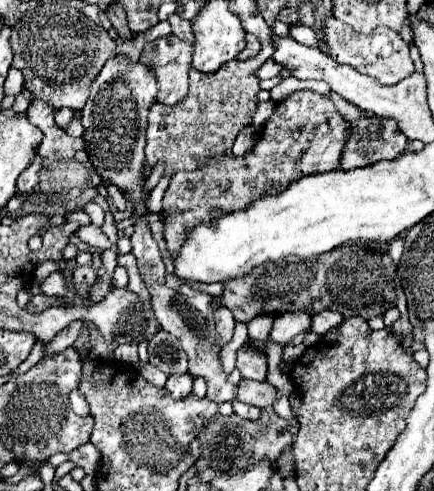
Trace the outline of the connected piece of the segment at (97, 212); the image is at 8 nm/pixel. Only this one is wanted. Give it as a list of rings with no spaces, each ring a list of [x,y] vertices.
[[[94,201],[89,202],[83,208],[83,210],[90,216],[91,221],[100,226],[104,220],[104,211],[102,208]]]

